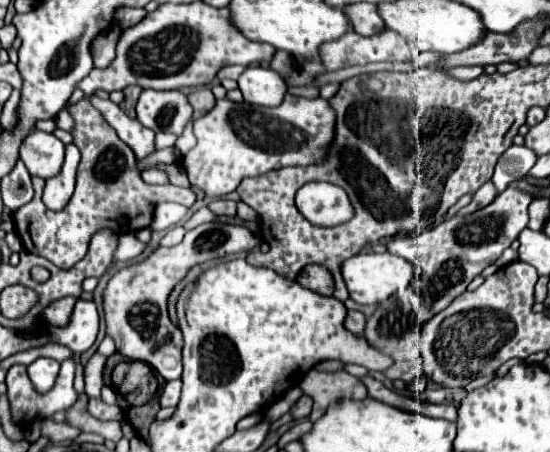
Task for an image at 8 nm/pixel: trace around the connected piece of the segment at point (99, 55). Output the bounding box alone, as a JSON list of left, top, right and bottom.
[92,25,120,69]

